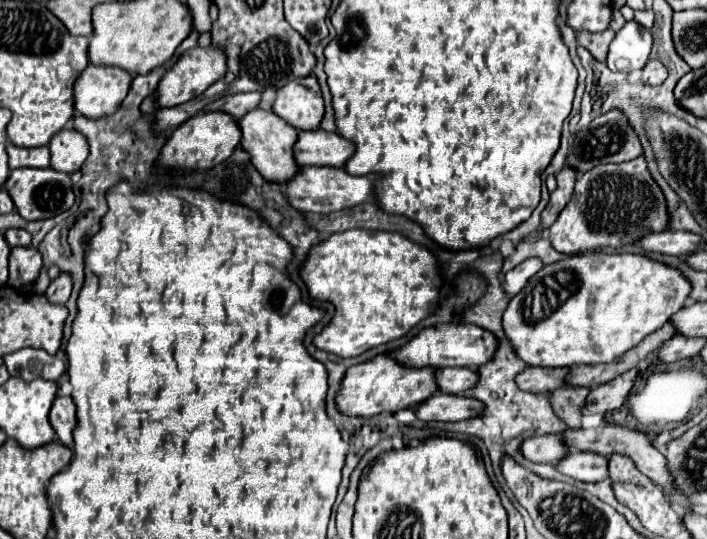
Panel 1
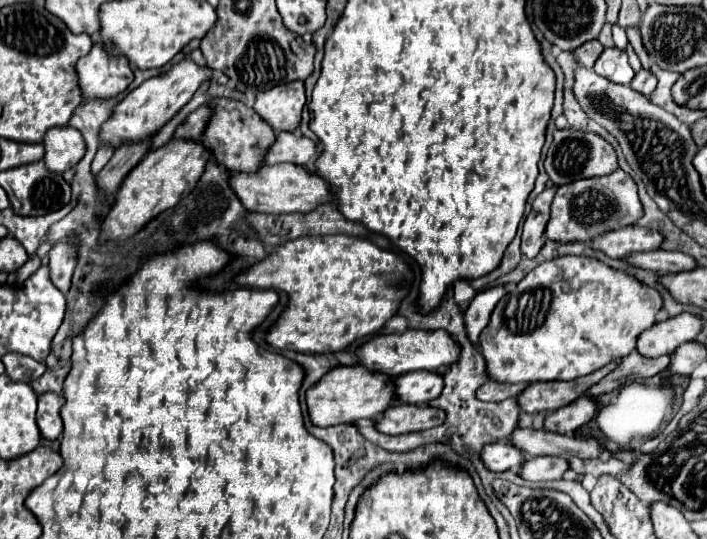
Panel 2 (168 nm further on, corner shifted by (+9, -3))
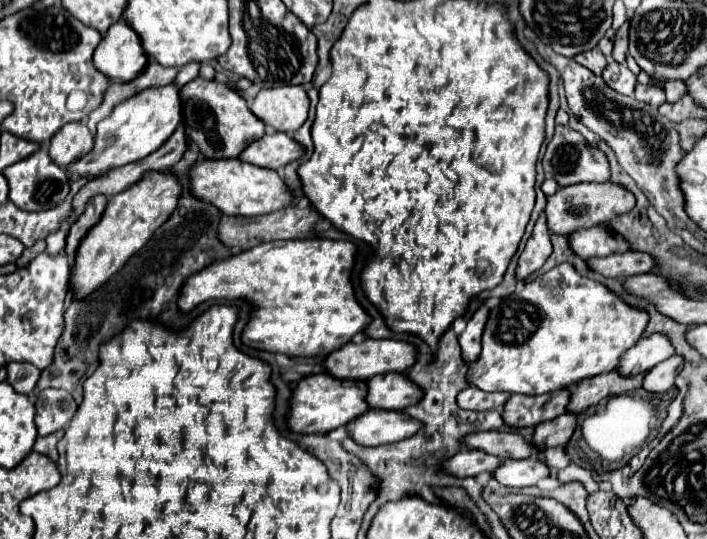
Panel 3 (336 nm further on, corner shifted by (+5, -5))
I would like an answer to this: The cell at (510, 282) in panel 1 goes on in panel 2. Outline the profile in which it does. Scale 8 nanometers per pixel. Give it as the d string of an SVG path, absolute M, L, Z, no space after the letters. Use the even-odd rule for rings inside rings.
M497 285L485 291L479 291L475 299L469 303L465 311L465 327L469 339L477 345L481 331L487 327L487 319L491 317L491 311L499 303L499 299L507 293L507 285Z

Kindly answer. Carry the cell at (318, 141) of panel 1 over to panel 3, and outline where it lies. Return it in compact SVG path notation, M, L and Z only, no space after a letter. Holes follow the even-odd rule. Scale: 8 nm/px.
M273 133L251 141L245 147L245 151L239 155L239 159L253 163L257 167L279 169L279 167L285 167L289 161L299 159L301 155L303 155L303 149L299 143L289 139L285 133Z

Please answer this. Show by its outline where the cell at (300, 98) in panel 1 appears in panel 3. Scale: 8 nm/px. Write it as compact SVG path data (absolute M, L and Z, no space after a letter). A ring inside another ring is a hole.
M303 87L261 89L251 111L275 131L297 131L307 121L309 97Z

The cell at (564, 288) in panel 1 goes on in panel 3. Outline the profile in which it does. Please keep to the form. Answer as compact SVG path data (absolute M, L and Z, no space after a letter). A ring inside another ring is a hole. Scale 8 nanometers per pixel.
M563 263L547 271L543 277L525 283L523 289L503 297L497 307L491 309L481 337L481 355L467 371L467 383L479 387L485 393L507 391L521 395L543 395L581 379L609 373L617 367L621 355L631 349L647 327L647 313L625 305L615 293L597 281L581 277L573 265Z

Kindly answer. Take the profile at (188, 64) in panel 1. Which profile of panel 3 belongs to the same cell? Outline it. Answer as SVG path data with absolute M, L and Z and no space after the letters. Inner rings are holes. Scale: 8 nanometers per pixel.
M165 85L163 89L145 89L143 93L119 103L113 109L111 117L97 123L93 149L75 163L67 165L65 171L71 177L75 175L81 179L103 177L115 167L139 161L149 153L157 151L175 131L179 121L181 121L181 101L179 101L179 89L175 89L175 85Z

